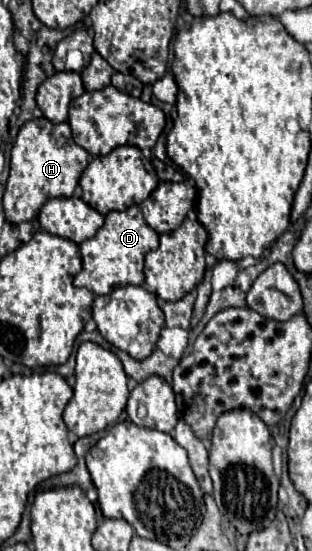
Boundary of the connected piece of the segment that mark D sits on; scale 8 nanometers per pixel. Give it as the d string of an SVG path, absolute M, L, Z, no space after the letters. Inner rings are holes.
M138 206L126 210L114 210L106 214L104 226L96 232L94 238L88 238L80 244L82 252L82 270L74 276L74 286L88 288L94 294L108 294L110 288L124 284L144 284L144 256L150 250L156 250L158 234L146 224Z

